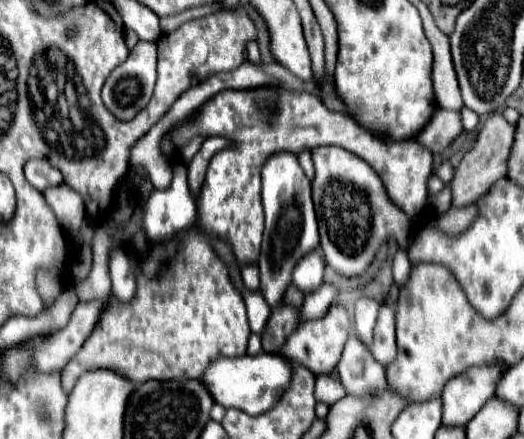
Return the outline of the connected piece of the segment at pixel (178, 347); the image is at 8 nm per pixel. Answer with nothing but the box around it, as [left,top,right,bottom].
[62,86,434,394]

